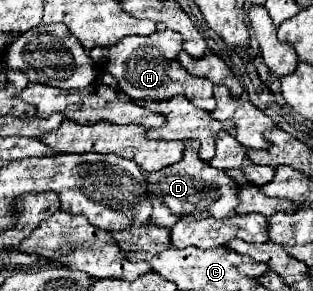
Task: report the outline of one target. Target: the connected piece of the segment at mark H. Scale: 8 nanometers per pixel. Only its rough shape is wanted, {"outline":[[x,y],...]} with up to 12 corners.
{"outline":[[181,35],[91,49],[131,99],[185,95],[213,111],[213,83],[183,71]]}

